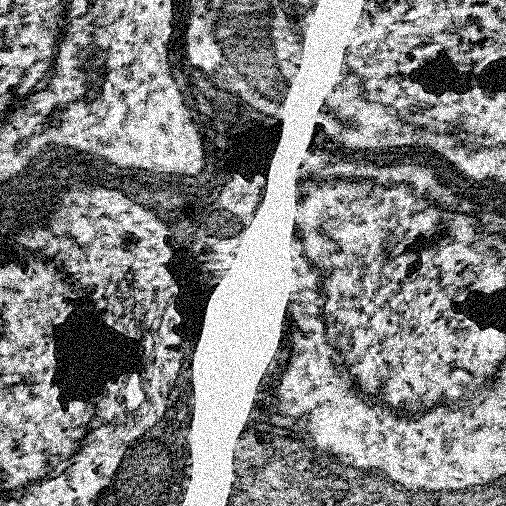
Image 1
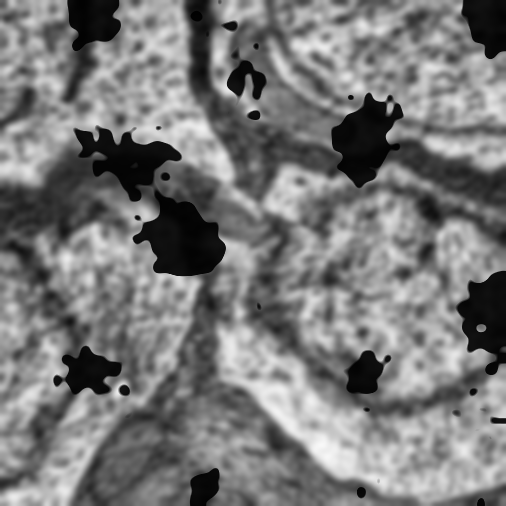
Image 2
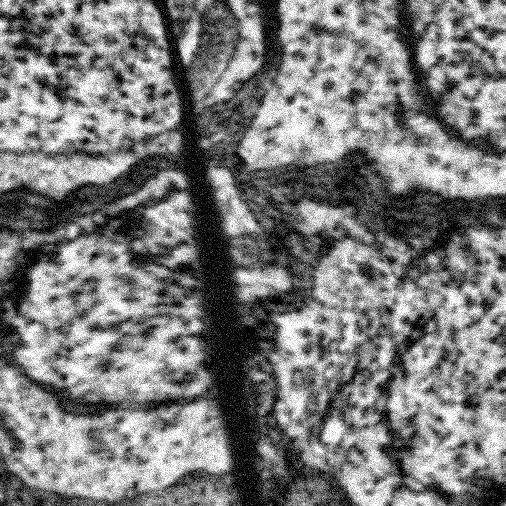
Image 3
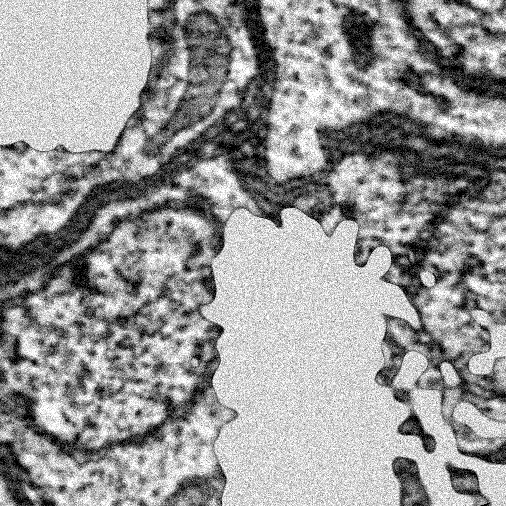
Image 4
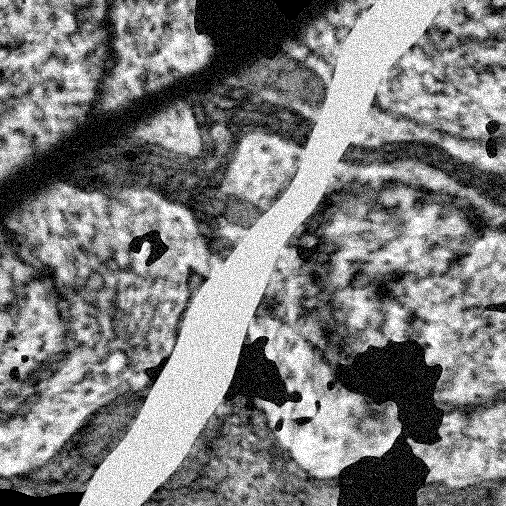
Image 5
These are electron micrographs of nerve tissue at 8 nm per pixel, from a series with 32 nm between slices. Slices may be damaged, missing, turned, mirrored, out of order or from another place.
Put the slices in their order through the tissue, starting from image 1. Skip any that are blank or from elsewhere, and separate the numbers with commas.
1, 4, 3, 2, 5

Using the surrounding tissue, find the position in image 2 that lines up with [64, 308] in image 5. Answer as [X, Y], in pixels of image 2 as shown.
[73, 347]

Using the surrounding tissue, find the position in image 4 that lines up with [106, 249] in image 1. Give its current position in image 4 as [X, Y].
[372, 212]

